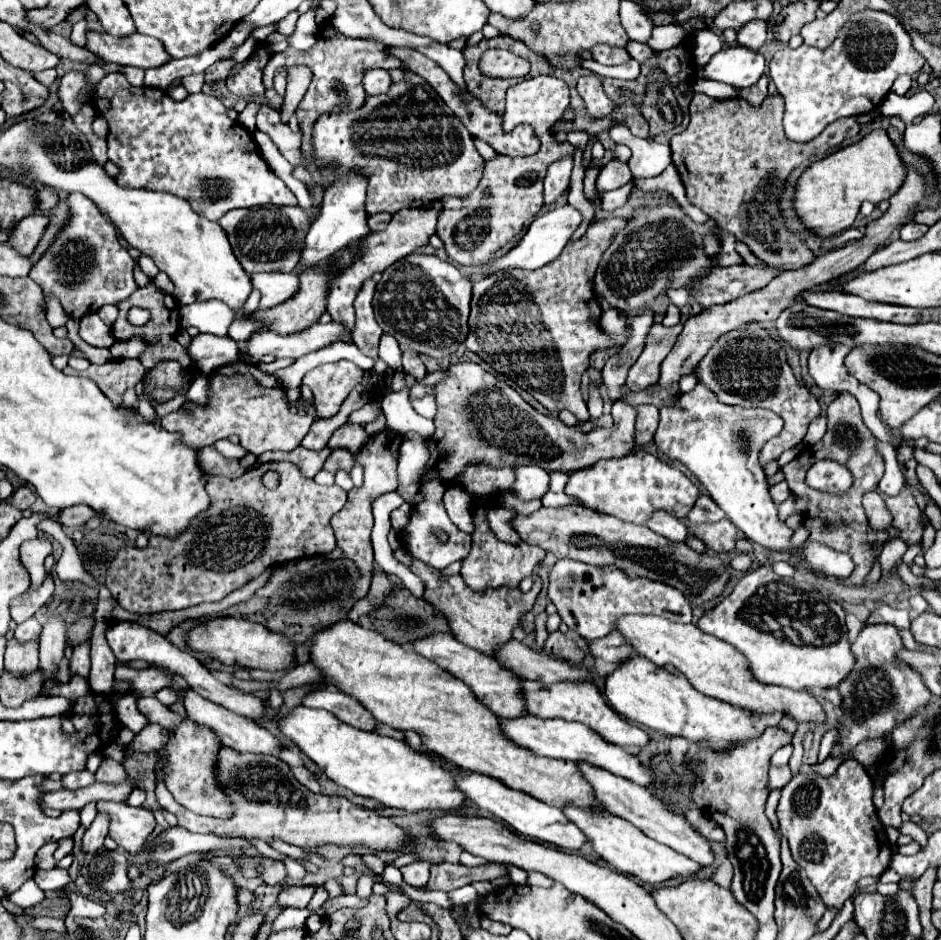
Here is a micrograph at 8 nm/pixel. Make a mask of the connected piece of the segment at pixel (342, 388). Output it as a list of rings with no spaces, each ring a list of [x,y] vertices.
[[[348,360],[322,364],[310,370],[302,380],[302,384],[310,386],[316,398],[316,416],[320,418],[332,418],[338,412],[342,400],[359,382],[359,377],[352,377],[352,362]]]

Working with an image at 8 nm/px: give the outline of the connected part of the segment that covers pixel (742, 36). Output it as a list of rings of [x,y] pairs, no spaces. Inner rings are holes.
[[[752,20],[738,30],[738,42],[750,50],[760,50],[766,42],[766,30],[768,26],[764,20]]]

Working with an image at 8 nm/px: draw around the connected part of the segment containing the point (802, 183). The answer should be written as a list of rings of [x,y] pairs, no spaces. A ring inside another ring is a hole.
[[[876,128],[860,142],[840,148],[824,160],[810,164],[810,168],[800,176],[796,184],[794,210],[802,218],[804,226],[812,232],[828,238],[836,232],[850,228],[860,212],[860,204],[870,200],[878,204],[888,200],[898,192],[906,178],[906,166],[898,154],[898,148],[886,134],[886,130]]]

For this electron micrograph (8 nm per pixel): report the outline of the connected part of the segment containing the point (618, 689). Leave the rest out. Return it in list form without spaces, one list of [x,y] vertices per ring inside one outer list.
[[[638,654],[620,662],[618,668],[606,676],[604,694],[610,706],[624,718],[668,736],[684,736],[692,742],[708,740],[714,750],[724,750],[730,744],[758,736],[764,728],[780,724],[782,720],[782,712],[754,718],[738,706],[704,696],[682,674],[670,674],[666,668],[658,668]]]

